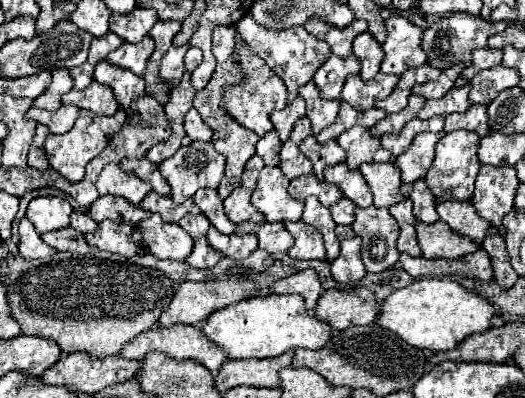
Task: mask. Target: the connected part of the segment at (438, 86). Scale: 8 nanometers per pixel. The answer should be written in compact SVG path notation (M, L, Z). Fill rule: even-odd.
M451 66L449 70L443 70L437 80L421 84L421 86L415 86L411 92L417 94L417 96L423 96L423 98L443 98L453 88L453 84L459 78L463 68L465 66Z

